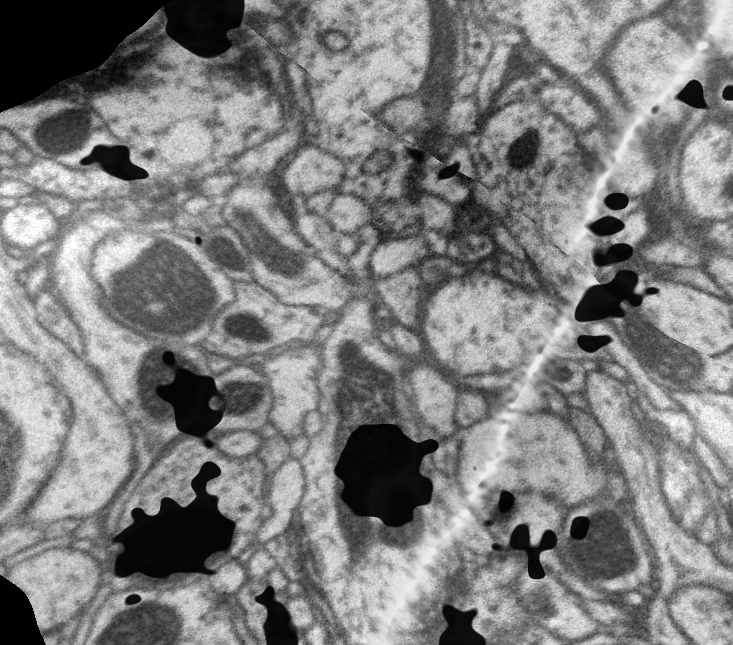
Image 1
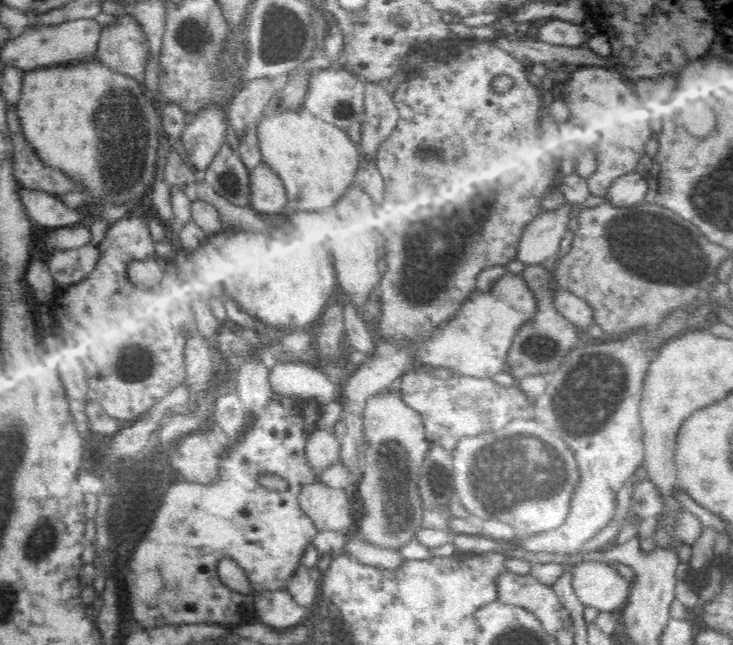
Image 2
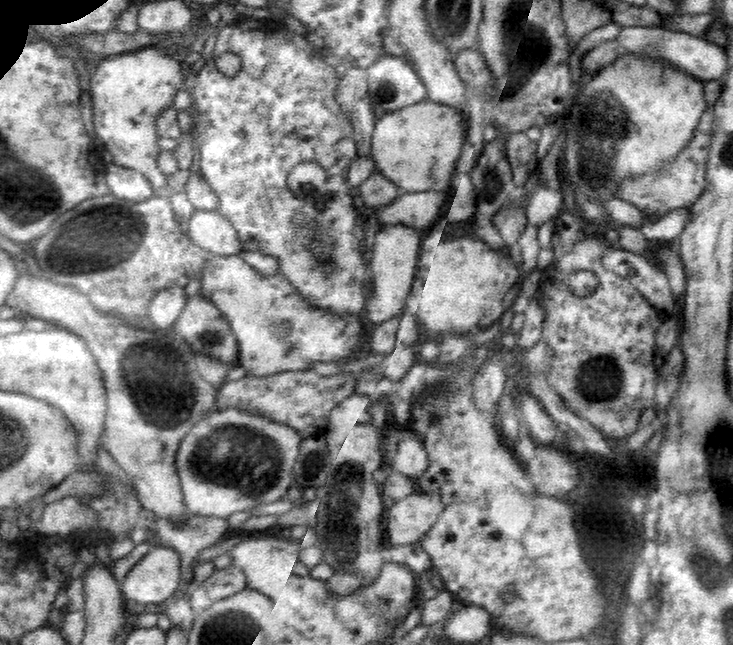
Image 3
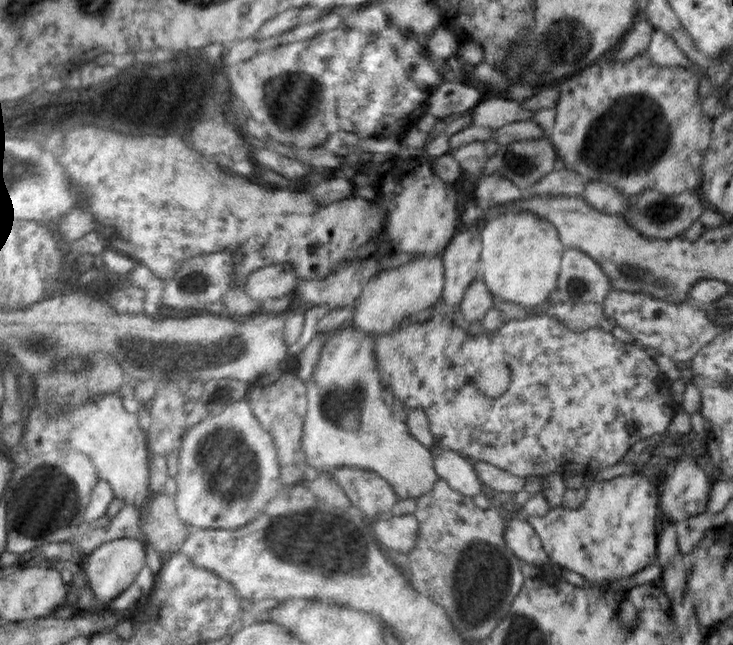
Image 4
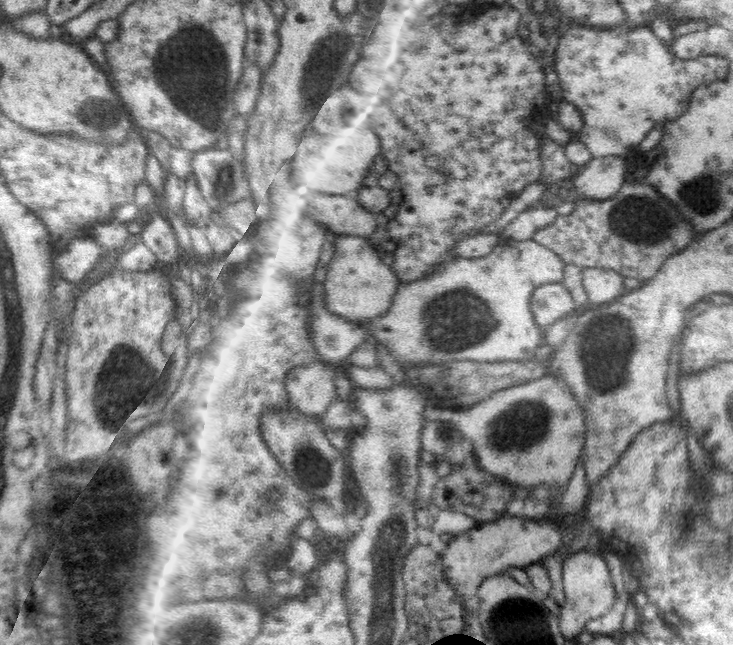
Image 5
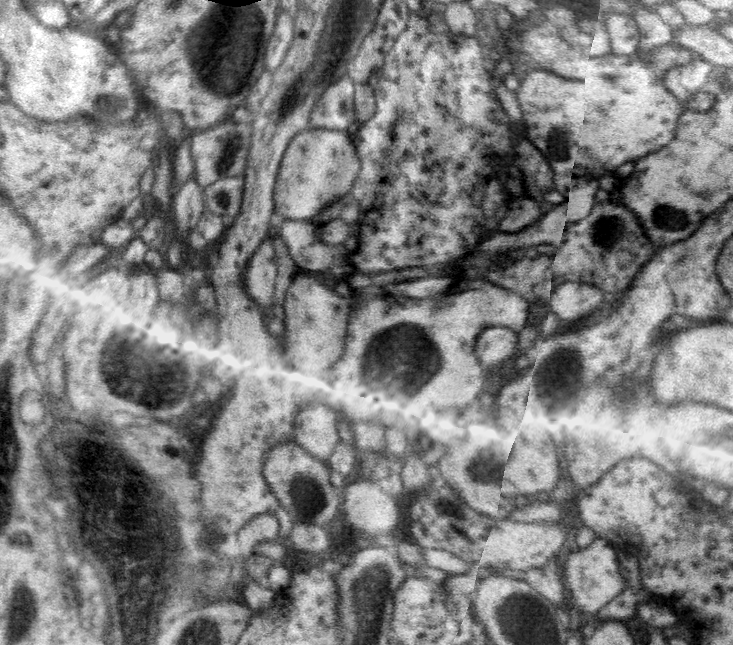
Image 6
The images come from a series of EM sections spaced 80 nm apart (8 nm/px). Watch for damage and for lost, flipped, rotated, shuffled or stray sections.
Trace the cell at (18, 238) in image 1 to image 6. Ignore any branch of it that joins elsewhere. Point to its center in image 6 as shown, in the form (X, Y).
(593, 577)

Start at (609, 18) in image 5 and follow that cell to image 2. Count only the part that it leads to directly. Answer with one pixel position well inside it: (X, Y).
(555, 32)

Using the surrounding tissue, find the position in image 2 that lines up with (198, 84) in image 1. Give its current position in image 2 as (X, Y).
(386, 639)

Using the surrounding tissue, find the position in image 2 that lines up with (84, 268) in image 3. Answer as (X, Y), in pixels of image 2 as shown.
(663, 277)

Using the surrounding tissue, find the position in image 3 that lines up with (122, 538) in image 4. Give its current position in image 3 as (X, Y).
(185, 568)

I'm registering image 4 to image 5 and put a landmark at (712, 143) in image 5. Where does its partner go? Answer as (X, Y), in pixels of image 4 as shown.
(560, 634)

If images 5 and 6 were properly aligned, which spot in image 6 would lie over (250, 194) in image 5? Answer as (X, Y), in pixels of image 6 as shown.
(248, 169)

